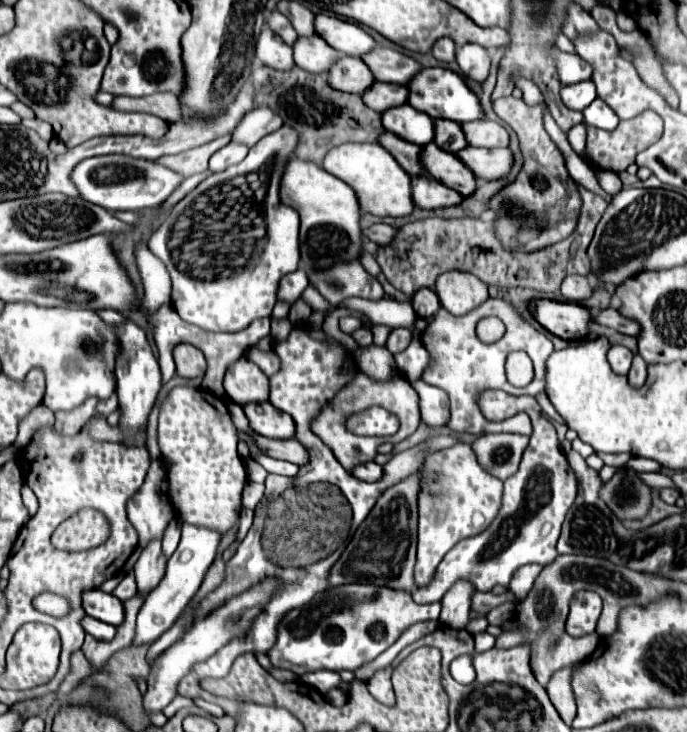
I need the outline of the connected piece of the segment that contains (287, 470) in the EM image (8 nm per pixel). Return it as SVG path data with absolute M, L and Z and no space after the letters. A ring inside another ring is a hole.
M258 452L254 454L254 460L270 474L282 474L282 476L296 476L298 474L298 466L296 464L290 464L290 462L284 462L284 460L274 460L270 458L268 454L264 452Z

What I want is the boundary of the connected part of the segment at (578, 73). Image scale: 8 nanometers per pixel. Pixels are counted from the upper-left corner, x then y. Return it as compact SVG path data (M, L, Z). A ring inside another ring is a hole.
M552 48L550 54L556 62L558 78L564 86L592 78L592 66L586 60L578 58L578 54L568 54L568 52L562 52L558 48Z

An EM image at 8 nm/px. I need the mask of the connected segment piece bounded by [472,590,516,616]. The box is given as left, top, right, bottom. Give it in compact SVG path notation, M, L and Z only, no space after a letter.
M476 590L472 594L472 610L476 614L480 614L480 616L486 616L492 608L496 608L502 602L506 602L506 598L512 600L512 602L516 602L516 598L514 598L512 592L504 592L500 596L494 596L492 592L480 592L480 590Z

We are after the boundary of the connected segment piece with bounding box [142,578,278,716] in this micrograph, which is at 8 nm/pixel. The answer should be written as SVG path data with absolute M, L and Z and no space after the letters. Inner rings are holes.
M266 578L262 584L232 598L230 602L226 602L224 606L214 610L204 620L194 622L194 626L186 632L186 636L182 636L176 644L172 644L166 652L162 652L152 664L152 670L148 676L148 692L142 696L142 706L144 706L146 716L150 716L152 712L162 712L172 702L172 698L176 696L176 686L178 686L180 678L186 676L196 662L210 658L220 646L230 642L234 636L244 636L246 628L250 626L254 616L262 610L262 606L270 598L270 594L276 590L276 586L278 584L274 582L274 578Z

